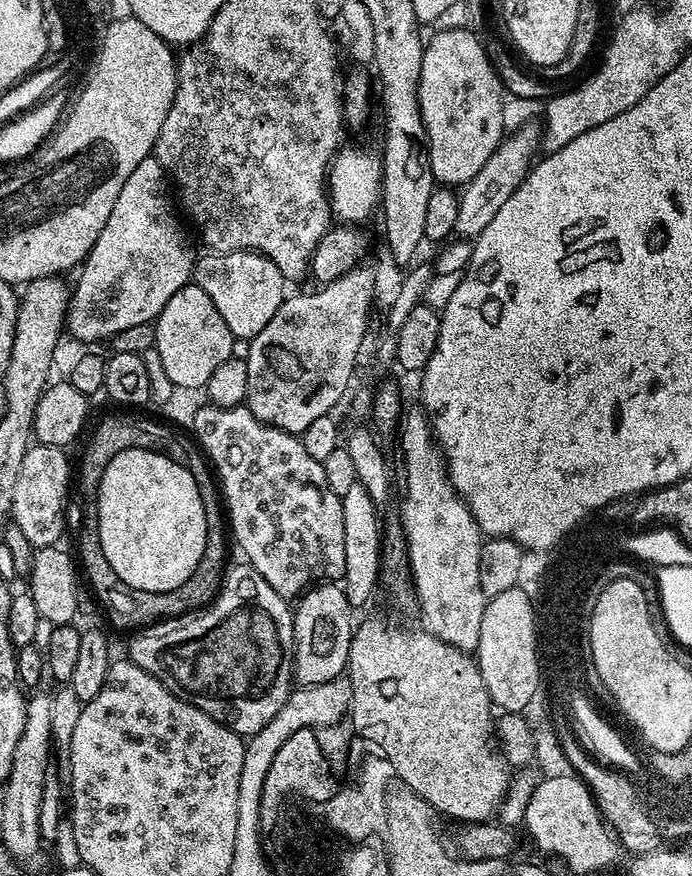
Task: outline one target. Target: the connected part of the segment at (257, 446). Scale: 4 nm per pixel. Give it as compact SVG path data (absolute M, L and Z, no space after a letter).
M211 402L206 403L204 408L195 415L191 431L200 439L199 447L202 449L203 455L210 461L211 467L218 477L218 484L220 480L221 486L224 487L225 501L223 500L223 503L226 505L226 516L230 521L230 532L231 535L232 532L236 535L236 544L244 551L243 559L251 564L254 570L258 570L258 574L262 574L262 578L266 578L266 582L270 582L270 586L274 586L274 590L278 590L280 596L296 598L305 590L321 582L343 581L346 570L346 537L342 531L342 502L340 496L334 494L334 490L330 490L330 482L326 482L323 463L310 458L310 454L306 454L306 446L302 446L299 435L284 432L280 428L262 422L247 406L220 408Z

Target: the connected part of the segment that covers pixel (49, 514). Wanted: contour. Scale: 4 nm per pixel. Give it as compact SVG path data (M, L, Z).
M36 442L26 450L26 458L22 458L22 470L18 474L18 483L14 485L10 520L18 526L18 530L22 530L22 534L26 534L33 549L50 548L61 543L60 535L64 532L64 503L68 500L68 454L65 449Z

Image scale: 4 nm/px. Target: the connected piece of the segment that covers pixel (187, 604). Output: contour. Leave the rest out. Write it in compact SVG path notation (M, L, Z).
M108 416L93 430L92 437L89 438L88 445L84 448L84 457L80 460L80 492L82 495L88 496L88 501L84 504L84 529L80 532L78 564L82 569L83 579L84 576L88 579L88 584L96 591L101 606L108 611L109 622L116 628L144 630L157 622L171 620L174 616L189 615L211 604L224 582L225 566L204 568L200 564L194 570L194 574L190 574L190 578L186 582L182 582L182 586L164 592L164 600L152 600L150 590L138 590L134 586L122 582L122 578L118 578L118 574L114 574L114 566L110 566L110 562L106 562L106 554L102 554L102 542L98 530L98 506L92 497L95 497L100 488L100 475L106 470L110 458L114 458L114 454L121 452L126 447L126 442L130 442L131 447L134 448L151 448L165 453L171 460L176 460L183 468L190 470L190 474L194 474L197 484L201 486L207 486L211 480L213 483L214 476L210 471L209 461L202 455L201 449L196 446L191 448L186 441L179 440L171 432L173 429L167 423L161 423L159 424L156 420L147 420L144 416Z

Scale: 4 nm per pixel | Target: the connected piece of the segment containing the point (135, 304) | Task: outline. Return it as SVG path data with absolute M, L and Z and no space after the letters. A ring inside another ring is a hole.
M154 156L143 159L134 168L114 207L109 221L102 228L97 242L91 248L87 259L81 265L81 274L73 285L68 301L65 320L67 331L82 342L110 340L122 330L137 324L154 322L166 302L191 281L192 268L196 261L188 238L168 200L168 180L164 168Z

